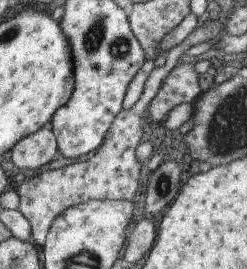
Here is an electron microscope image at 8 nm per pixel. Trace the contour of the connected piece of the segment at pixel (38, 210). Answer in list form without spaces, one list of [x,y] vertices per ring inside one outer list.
[[[214,20],[204,21],[200,28],[192,31],[190,36],[185,37],[180,44],[169,48],[163,66],[153,68],[150,76],[146,78],[142,98],[131,108],[121,109],[118,112],[105,132],[102,146],[91,158],[83,163],[66,165],[61,169],[46,169],[43,172],[35,173],[32,177],[18,184],[16,191],[19,196],[19,205],[16,209],[28,220],[32,234],[31,241],[36,246],[42,246],[51,220],[66,207],[87,200],[120,199],[130,201],[137,198],[136,186],[138,186],[138,173],[141,163],[136,162],[136,158],[134,158],[134,148],[138,146],[142,134],[140,128],[141,112],[144,112],[144,108],[146,108],[152,96],[156,94],[164,77],[175,67],[177,59],[186,50],[188,51],[187,48],[191,46],[190,51],[194,51],[196,46],[202,44],[202,42],[217,40],[220,32],[223,32],[223,30],[218,22]]]

